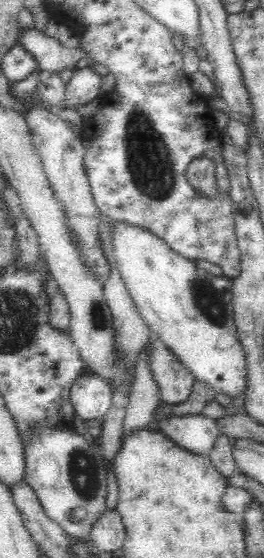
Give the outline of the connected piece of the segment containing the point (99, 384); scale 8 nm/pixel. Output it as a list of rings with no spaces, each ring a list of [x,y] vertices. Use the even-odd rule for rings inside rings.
[[[84,374],[70,389],[75,415],[83,420],[103,418],[112,403],[112,387],[102,377]]]

